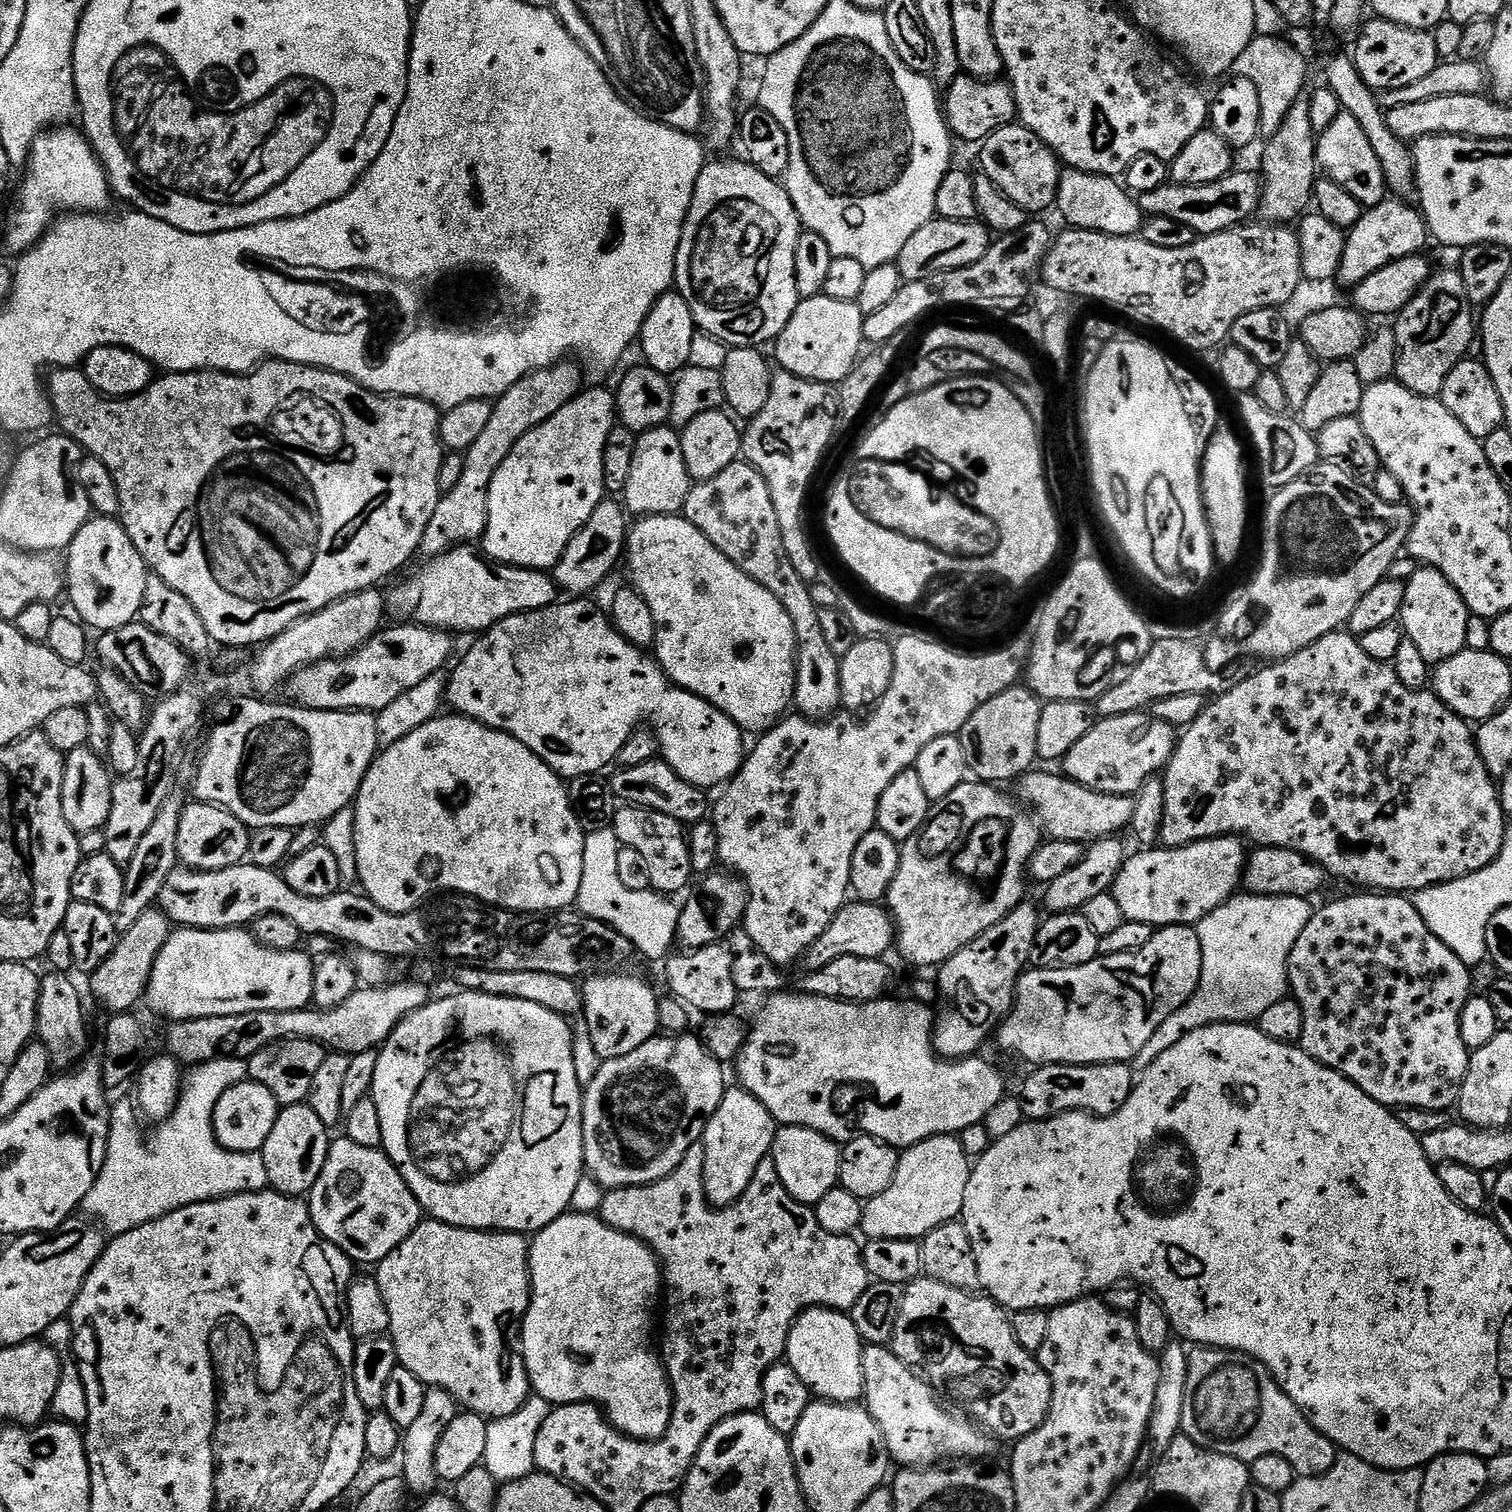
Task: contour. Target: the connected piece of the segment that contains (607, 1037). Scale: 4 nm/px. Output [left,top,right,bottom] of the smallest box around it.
[582,974,660,1061]

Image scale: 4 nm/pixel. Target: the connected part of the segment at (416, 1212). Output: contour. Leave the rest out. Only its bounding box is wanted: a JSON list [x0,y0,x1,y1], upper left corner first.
[306,1138,420,1265]

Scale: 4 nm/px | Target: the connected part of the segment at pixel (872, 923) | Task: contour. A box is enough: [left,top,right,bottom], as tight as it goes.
[802,902,896,973]

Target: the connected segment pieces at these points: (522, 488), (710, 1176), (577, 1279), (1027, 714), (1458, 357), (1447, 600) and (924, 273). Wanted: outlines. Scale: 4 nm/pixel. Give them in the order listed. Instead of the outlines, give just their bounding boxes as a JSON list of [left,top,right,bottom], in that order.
[[482,387,618,570],[704,1086,778,1208],[518,1215,672,1440],[958,686,1042,782],[1395,267,1478,397],[1398,566,1470,666],[895,218,990,281]]

